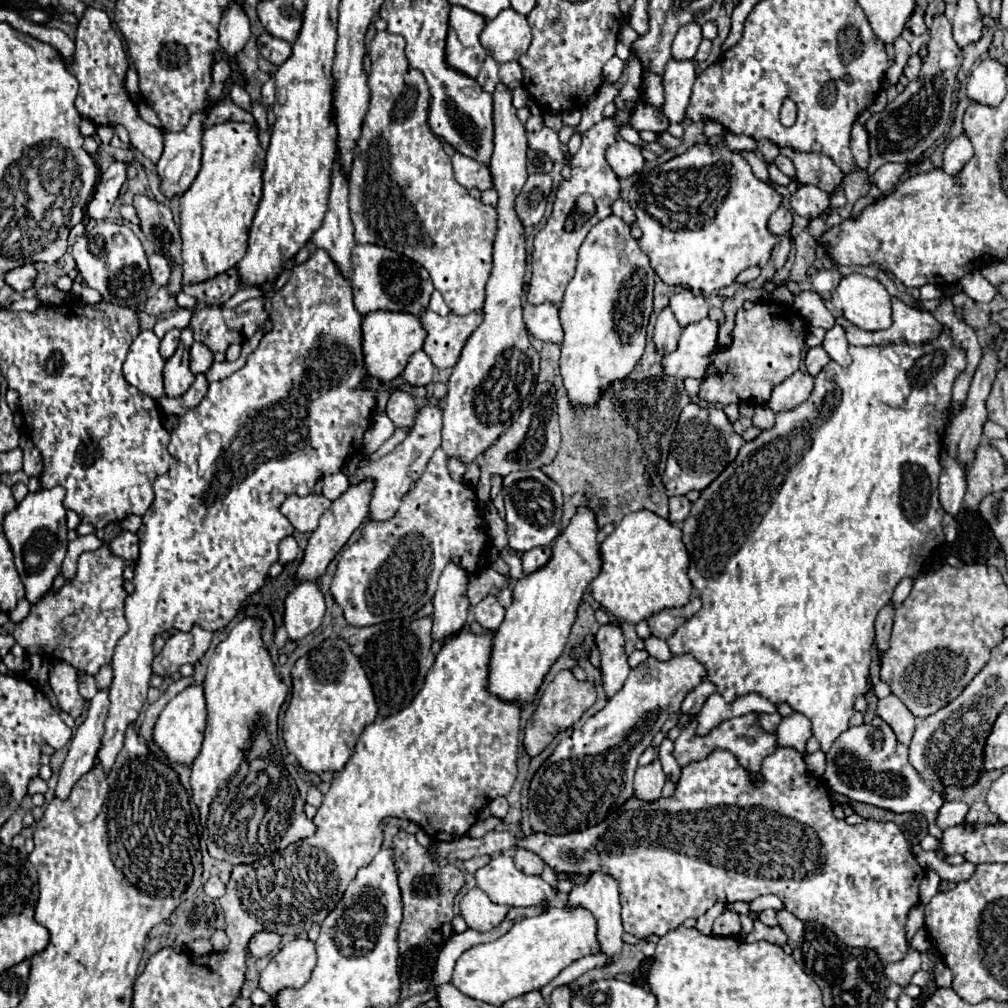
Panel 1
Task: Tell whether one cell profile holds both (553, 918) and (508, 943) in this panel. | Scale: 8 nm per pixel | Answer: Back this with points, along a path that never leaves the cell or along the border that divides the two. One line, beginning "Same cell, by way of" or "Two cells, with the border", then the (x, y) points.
Same cell, by way of (530, 929)

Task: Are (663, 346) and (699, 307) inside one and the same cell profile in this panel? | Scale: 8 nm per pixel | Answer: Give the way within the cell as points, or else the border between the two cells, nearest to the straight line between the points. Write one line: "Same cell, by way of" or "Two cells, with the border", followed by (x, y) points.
Two cells, with the border (669, 305), (671, 307), (671, 310), (673, 311), (673, 314), (675, 315), (675, 318), (677, 319), (677, 322), (682, 326), (682, 328)

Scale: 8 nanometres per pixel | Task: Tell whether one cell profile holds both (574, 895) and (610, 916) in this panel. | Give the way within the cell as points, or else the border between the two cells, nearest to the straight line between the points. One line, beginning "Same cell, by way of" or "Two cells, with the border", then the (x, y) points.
Same cell, by way of (596, 899)

